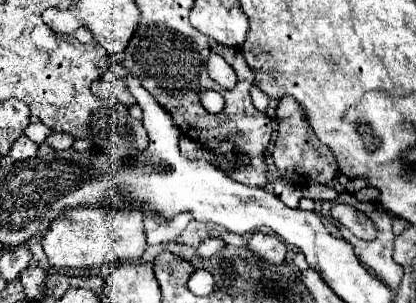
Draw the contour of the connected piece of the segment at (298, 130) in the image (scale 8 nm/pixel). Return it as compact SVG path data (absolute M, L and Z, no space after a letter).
M292 97L280 99L276 117L278 117L278 137L276 137L272 157L274 157L276 169L280 171L280 177L288 179L292 183L308 183L308 181L316 181L322 185L332 183L338 175L336 159L332 157L330 149L320 143L320 139L316 137L314 129L310 127L310 123L306 119L304 109L296 103L296 99L292 99Z

